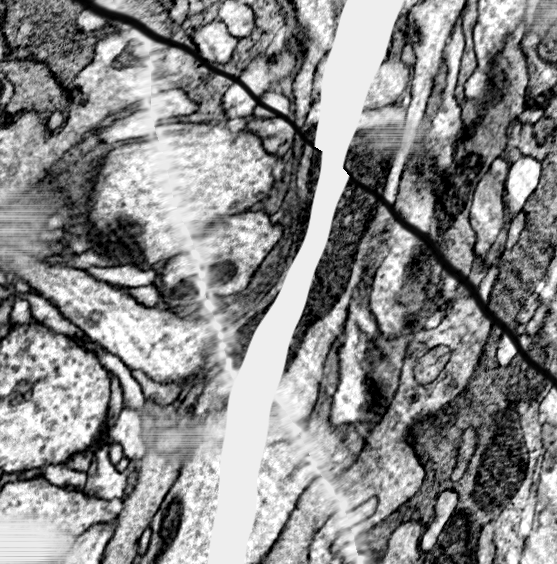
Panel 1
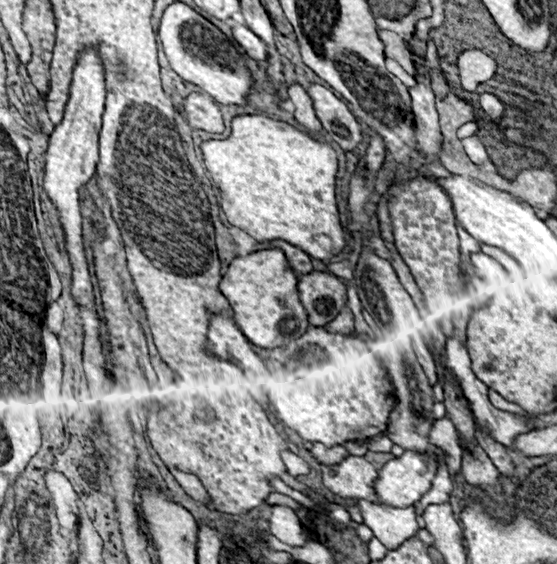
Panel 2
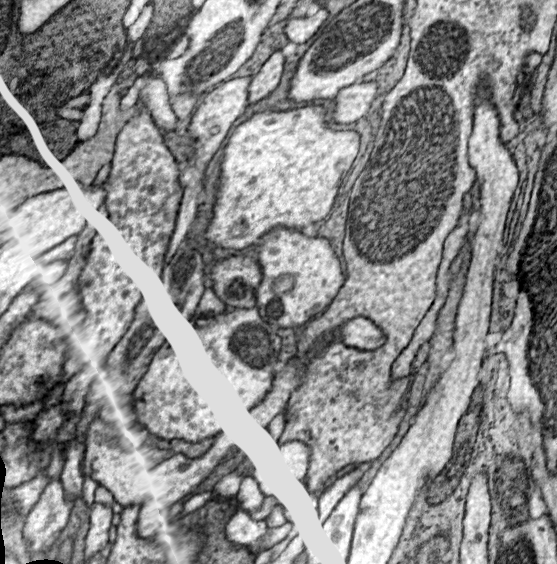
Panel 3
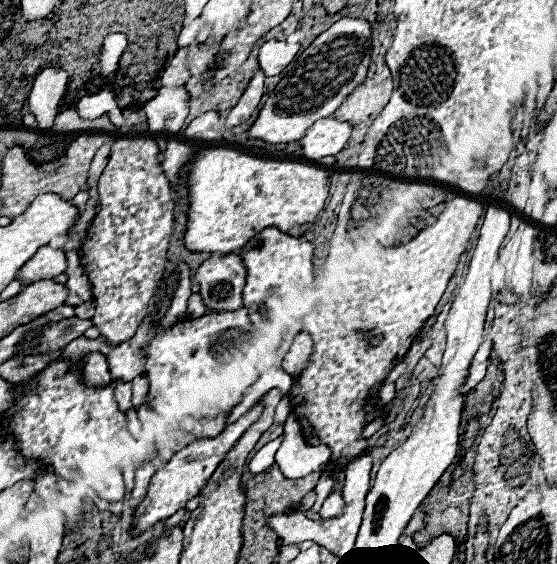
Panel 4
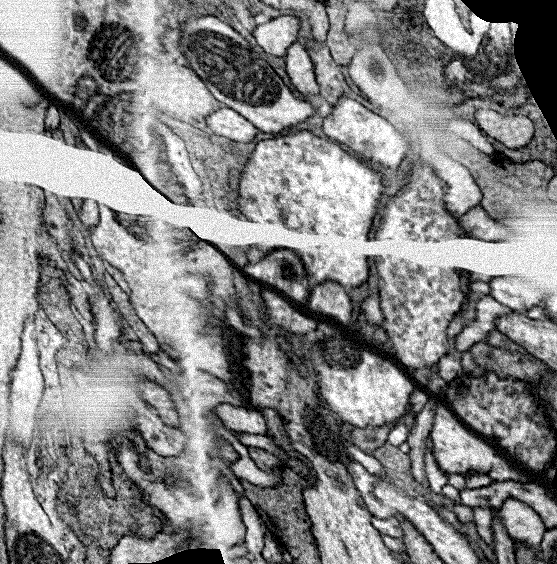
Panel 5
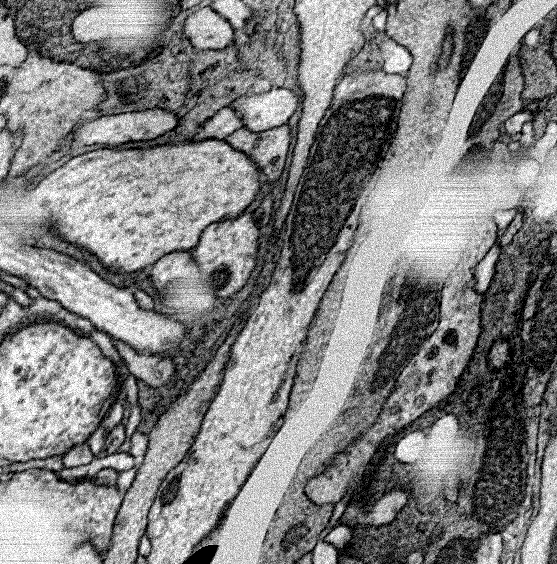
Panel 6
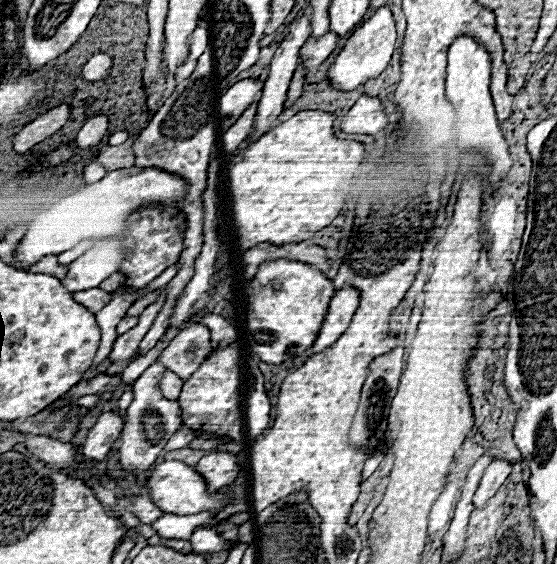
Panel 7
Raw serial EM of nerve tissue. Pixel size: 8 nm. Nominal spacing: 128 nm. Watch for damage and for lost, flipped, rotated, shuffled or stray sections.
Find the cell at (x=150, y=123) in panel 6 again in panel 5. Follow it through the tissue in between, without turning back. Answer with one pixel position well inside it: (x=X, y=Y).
(x=371, y=138)

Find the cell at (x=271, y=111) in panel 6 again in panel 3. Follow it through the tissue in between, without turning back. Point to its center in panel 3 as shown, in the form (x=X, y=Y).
(x=353, y=103)

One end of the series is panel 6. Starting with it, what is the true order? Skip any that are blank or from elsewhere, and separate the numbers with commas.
6, 1, 5, 4, 3, 2, 7

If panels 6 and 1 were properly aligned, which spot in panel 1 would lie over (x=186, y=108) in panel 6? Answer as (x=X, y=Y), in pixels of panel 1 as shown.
(x=185, y=93)

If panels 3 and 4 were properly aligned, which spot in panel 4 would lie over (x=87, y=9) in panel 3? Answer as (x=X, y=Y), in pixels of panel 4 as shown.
(x=80, y=30)

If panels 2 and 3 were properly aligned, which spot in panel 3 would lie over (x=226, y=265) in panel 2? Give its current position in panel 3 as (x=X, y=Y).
(x=341, y=255)

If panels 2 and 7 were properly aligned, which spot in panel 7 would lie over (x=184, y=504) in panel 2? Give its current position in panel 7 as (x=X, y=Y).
(x=353, y=503)

